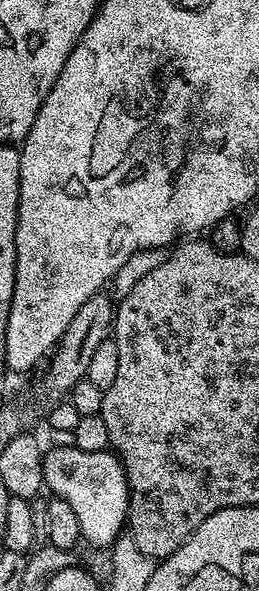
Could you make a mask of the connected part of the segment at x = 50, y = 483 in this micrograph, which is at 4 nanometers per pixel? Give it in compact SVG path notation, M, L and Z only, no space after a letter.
M61 444L44 455L45 486L50 495L67 500L79 519L81 538L93 546L112 547L122 533L129 512L129 482L121 459L109 450L83 452L78 446Z

